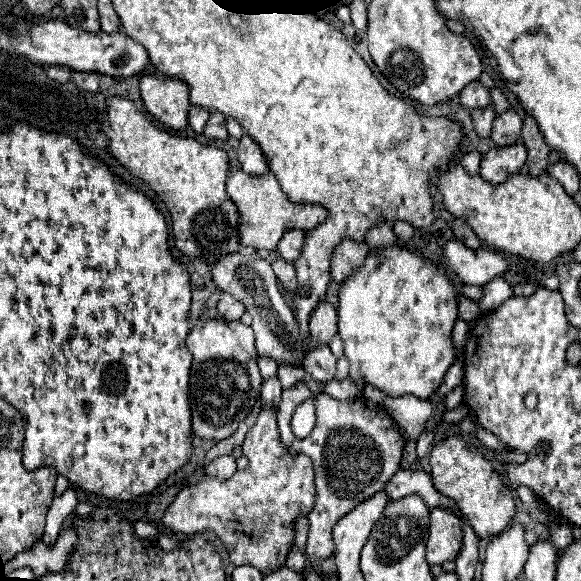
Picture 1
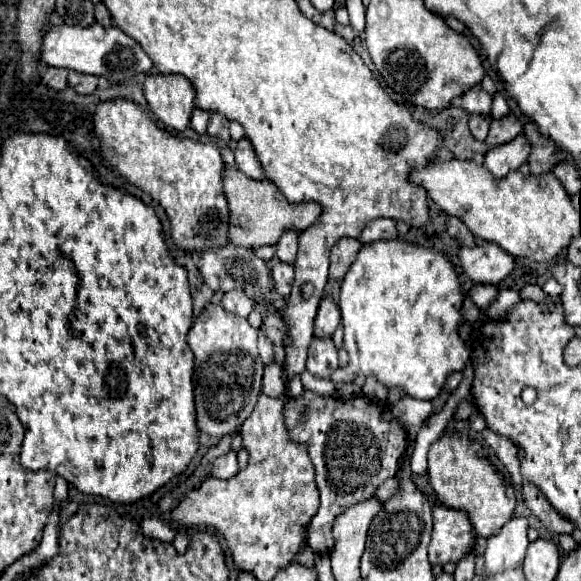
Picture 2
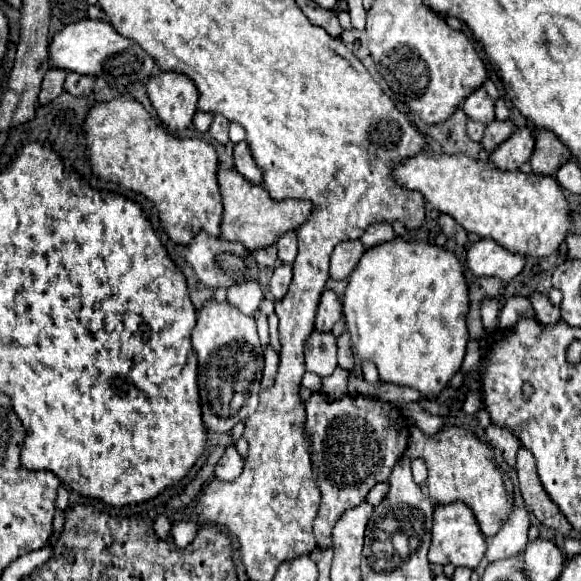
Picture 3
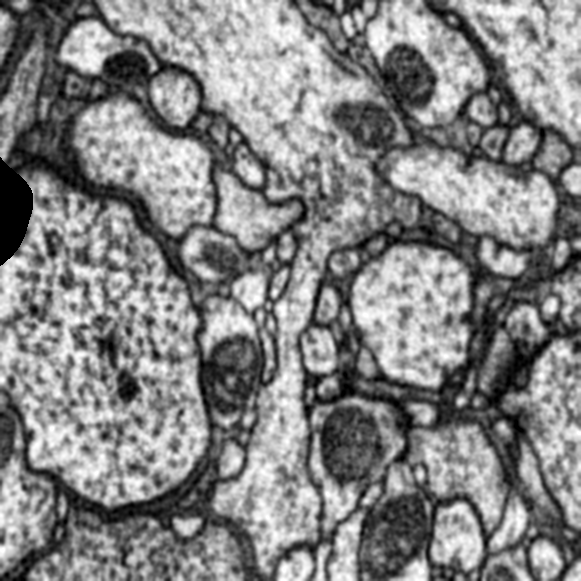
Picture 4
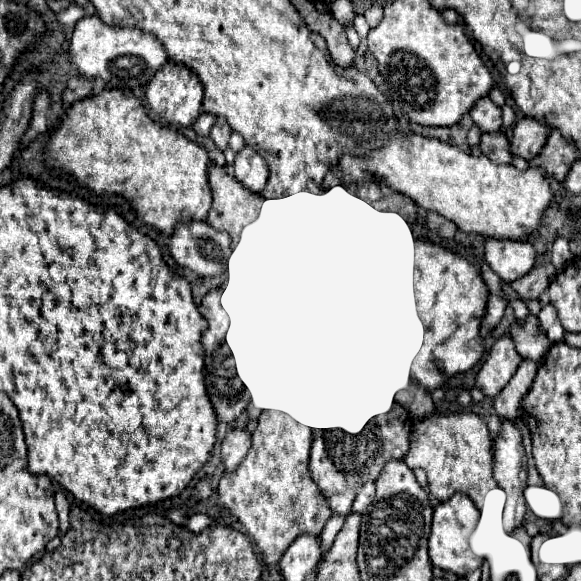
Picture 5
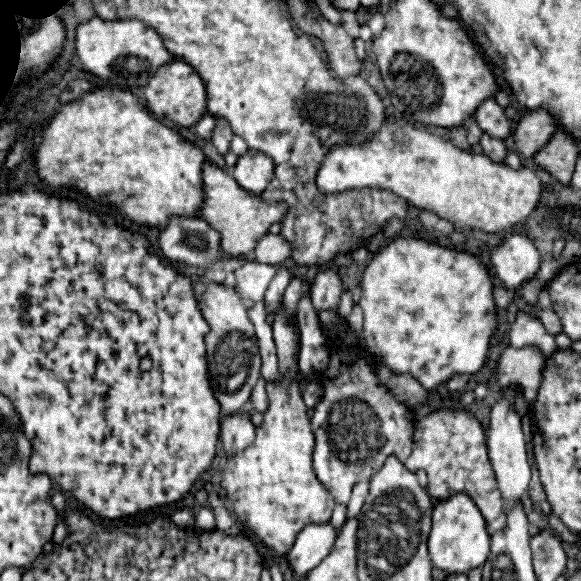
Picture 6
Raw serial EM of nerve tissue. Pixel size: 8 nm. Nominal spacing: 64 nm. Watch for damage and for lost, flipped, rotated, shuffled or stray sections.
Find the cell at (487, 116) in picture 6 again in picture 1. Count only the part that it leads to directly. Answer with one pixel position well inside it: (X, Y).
(475, 97)

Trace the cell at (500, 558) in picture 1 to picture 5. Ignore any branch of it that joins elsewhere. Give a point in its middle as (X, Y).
(510, 460)

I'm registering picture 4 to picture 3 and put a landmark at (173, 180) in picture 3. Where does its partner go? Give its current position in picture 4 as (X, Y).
(173, 180)

